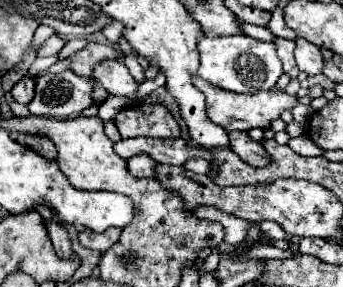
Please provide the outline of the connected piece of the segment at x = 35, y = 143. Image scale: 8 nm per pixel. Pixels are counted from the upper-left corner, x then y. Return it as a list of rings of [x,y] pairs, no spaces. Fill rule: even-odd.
[[[20,132],[20,134],[16,134],[16,140],[18,140],[20,144],[24,144],[24,146],[32,148],[34,152],[42,154],[42,156],[48,158],[48,160],[56,160],[56,156],[58,156],[58,152],[56,152],[56,148],[54,148],[54,142],[50,142],[50,138],[46,138],[46,136]]]

